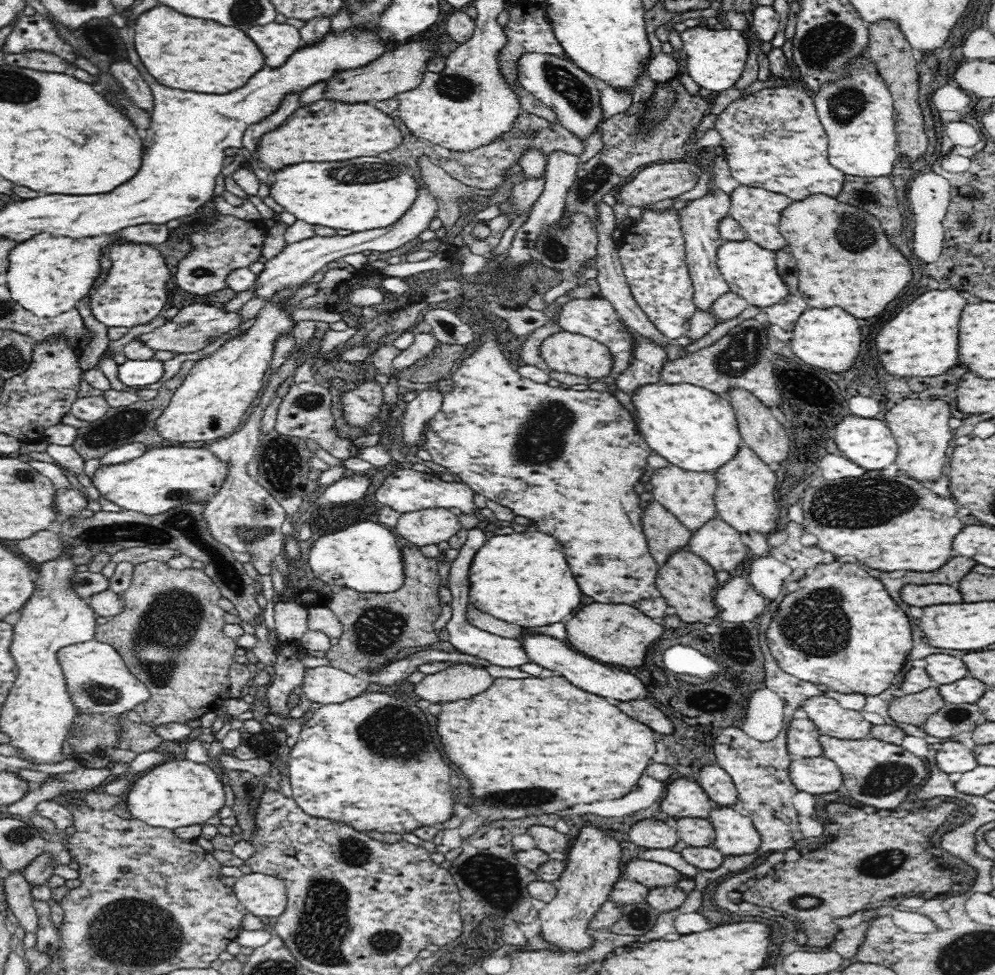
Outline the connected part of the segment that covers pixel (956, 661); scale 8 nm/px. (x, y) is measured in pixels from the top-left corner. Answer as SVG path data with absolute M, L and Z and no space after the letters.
M932 654L925 658L928 662L926 672L939 685L952 684L970 676L969 670L960 658L948 654Z

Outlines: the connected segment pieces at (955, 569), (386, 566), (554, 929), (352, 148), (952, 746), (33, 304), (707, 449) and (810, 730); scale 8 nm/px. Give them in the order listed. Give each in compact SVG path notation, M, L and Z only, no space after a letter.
M952 558L952 562L940 568L940 572L906 572L904 578L908 578L906 584L952 584L966 576L974 564L976 562L970 558Z
M361 522L336 533L323 535L312 544L309 555L308 562L316 578L335 589L345 587L362 593L388 593L398 591L405 582L403 555L396 536L388 527L376 522Z
M586 826L580 830L574 840L574 846L570 848L564 872L556 881L556 896L538 911L541 937L552 948L566 952L573 950L574 953L592 948L594 937L588 924L598 912L598 908L609 899L614 884L622 878L621 856L620 844L612 836L608 836L604 830L594 826Z
M324 99L298 108L284 124L266 132L258 143L255 158L273 173L294 165L294 160L342 162L360 156L378 156L380 152L390 152L401 142L402 133L394 125L392 115L382 112L380 105L350 105Z
M958 741L942 743L942 748L937 750L936 764L940 770L952 774L952 772L970 772L979 762L974 756L974 751L964 747Z
M40 232L16 243L9 252L9 267L6 271L6 280L13 299L38 317L59 316L60 313L74 309L78 300L89 296L94 291L92 284L95 278L98 278L101 269L100 254L104 253L108 242L110 242L109 235L62 238L56 233Z
M656 381L639 385L631 400L646 444L678 468L714 473L743 444L733 406L726 396L718 396L712 389L688 381Z
M796 719L788 724L787 751L797 758L824 757L822 745L818 740L821 732L810 719Z

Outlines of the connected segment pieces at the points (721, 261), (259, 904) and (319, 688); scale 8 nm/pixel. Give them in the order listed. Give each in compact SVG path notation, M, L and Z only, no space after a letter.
M747 238L724 241L718 247L717 265L730 290L748 301L749 305L766 308L788 296L790 291L778 274L775 252Z
M258 872L242 875L233 892L254 916L280 916L287 905L287 888L282 879Z
M333 666L305 670L302 690L308 700L320 704L350 700L366 693L368 682L363 675L354 675Z

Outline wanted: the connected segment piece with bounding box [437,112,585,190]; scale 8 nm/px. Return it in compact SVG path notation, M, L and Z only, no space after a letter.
M522 112L515 118L512 130L504 132L498 140L466 152L450 151L447 158L442 157L437 162L448 175L461 184L482 188L482 190L490 190L492 188L496 189L503 184L506 176L508 176L506 174L507 170L518 164L525 150L530 147L536 147L536 149L546 153L546 155L557 150L571 155L579 155L580 152L584 152L585 142L576 136L576 133L564 128L560 122L550 122L546 118Z

